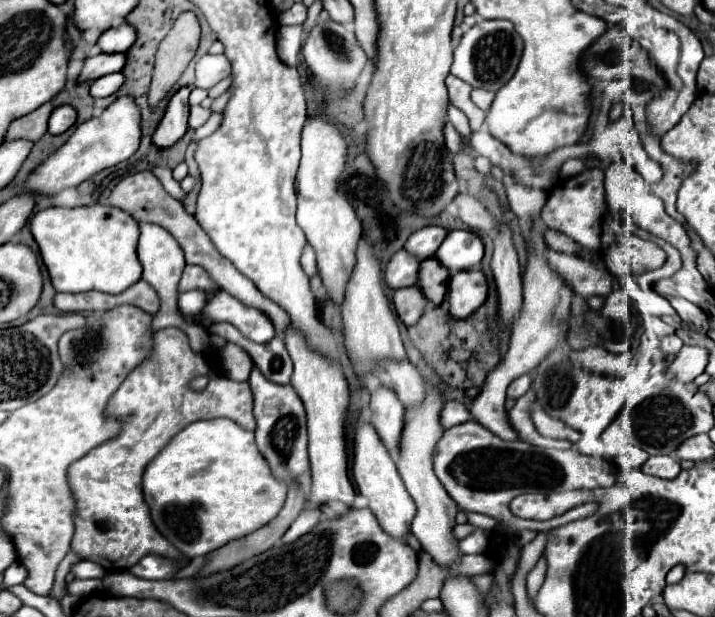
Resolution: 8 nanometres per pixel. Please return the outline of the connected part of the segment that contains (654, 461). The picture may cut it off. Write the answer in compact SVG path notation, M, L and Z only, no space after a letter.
M653 455L643 463L641 471L655 475L655 477L661 477L661 479L673 479L679 475L681 467L679 467L677 459L671 455Z

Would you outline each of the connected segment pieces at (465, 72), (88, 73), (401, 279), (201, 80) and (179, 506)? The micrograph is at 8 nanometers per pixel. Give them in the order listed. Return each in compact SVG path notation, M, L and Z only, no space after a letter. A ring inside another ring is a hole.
M479 21L463 37L459 47L453 51L451 73L473 87L495 91L503 87L515 73L523 53L523 41L511 21Z
M99 53L95 57L85 59L83 71L79 75L79 81L99 79L103 75L121 71L125 67L125 53Z
M405 249L397 251L385 269L387 285L391 289L399 289L399 287L409 287L409 285L417 283L419 263L421 261L413 259L413 255L409 255Z
M203 55L197 61L195 69L197 69L195 87L199 87L199 89L211 89L221 79L231 75L231 65L225 59L225 55Z
M211 419L191 423L169 441L169 445L149 463L143 475L143 493L157 529L185 557L195 559L267 525L281 511L287 487L273 479L269 463L265 463L257 451L253 431L239 427L231 419Z

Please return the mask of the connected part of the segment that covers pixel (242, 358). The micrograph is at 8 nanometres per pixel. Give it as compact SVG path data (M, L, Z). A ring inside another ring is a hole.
M235 343L225 345L223 355L225 355L227 377L233 379L233 381L247 381L247 377L251 373L251 367L253 367L251 357L239 345L235 345Z

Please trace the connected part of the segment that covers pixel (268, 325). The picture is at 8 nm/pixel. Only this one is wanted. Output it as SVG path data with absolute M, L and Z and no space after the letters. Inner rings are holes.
M219 291L217 295L209 297L199 315L215 323L227 321L235 325L247 339L255 343L267 343L277 335L271 319L263 311L239 303L239 299L227 291Z

